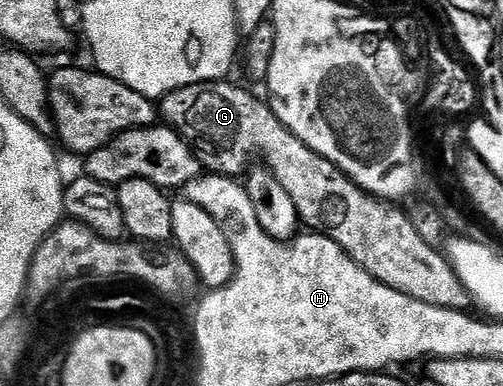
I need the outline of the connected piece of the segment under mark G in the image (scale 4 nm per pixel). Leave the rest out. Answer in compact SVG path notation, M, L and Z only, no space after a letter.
M229 83L192 84L167 93L159 101L160 119L168 127L175 129L187 143L192 144L194 152L210 173L237 178L241 171L246 171L245 156L252 152L266 156L269 159L266 160L268 167L273 169L279 182L283 182L287 194L295 198L295 210L299 210L301 223L306 229L331 238L359 267L367 270L367 274L391 286L391 290L399 290L399 294L419 298L419 302L427 302L431 306L462 310L470 307L471 297L461 285L452 264L442 253L440 256L436 252L438 249L434 245L420 236L404 211L395 212L391 209L394 207L386 201L371 195L370 192L364 192L350 176L338 170L327 158L315 154L315 150L311 150L302 140L295 138L295 134L291 134L291 130L283 126L283 122L266 101L264 104L259 97L248 96L243 89Z

